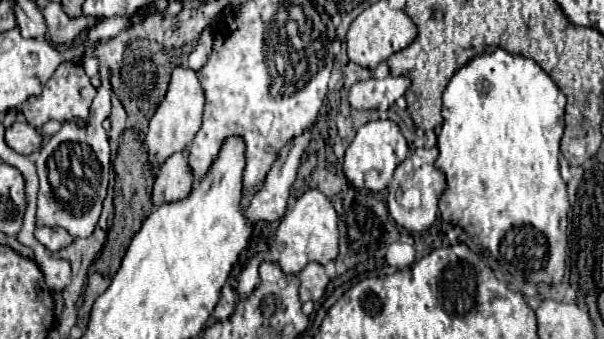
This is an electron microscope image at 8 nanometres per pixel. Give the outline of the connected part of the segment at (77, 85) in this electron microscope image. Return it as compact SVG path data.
M66 61L62 63L54 75L48 79L48 83L44 85L42 89L42 95L40 97L30 97L24 105L22 105L22 113L26 117L26 121L34 127L42 127L48 119L58 119L58 121L66 121L66 119L72 119L76 117L80 123L84 123L88 119L88 109L90 109L90 103L94 99L94 93L96 89L90 85L90 79L86 77L84 69L80 63L72 63L72 61Z

